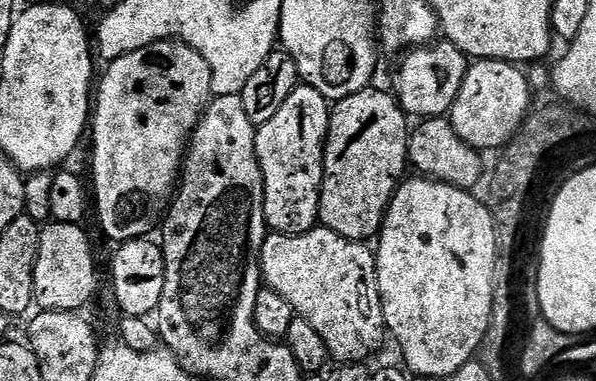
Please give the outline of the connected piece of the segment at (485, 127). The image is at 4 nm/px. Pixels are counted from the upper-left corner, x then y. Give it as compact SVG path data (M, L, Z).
M495 58L475 61L467 69L460 96L456 96L448 115L452 128L456 128L456 136L460 136L464 144L479 152L498 152L522 129L532 110L532 87L529 77L518 70L521 69L515 63L501 62Z

